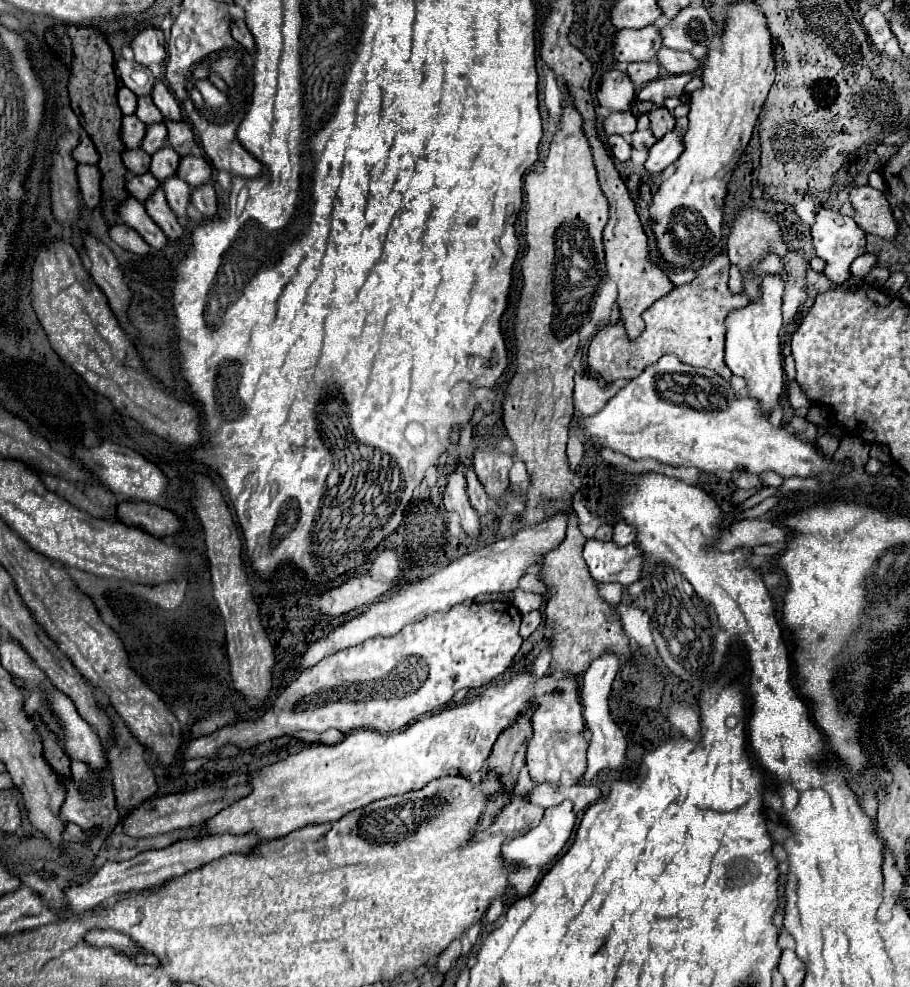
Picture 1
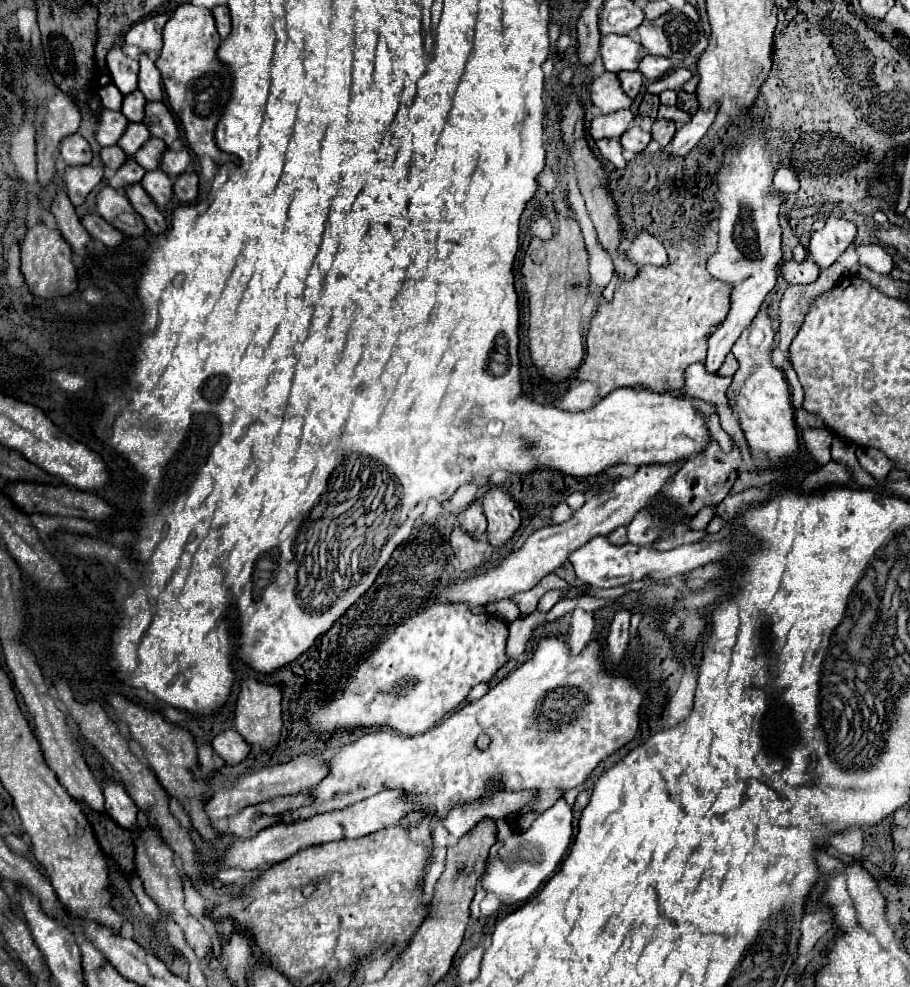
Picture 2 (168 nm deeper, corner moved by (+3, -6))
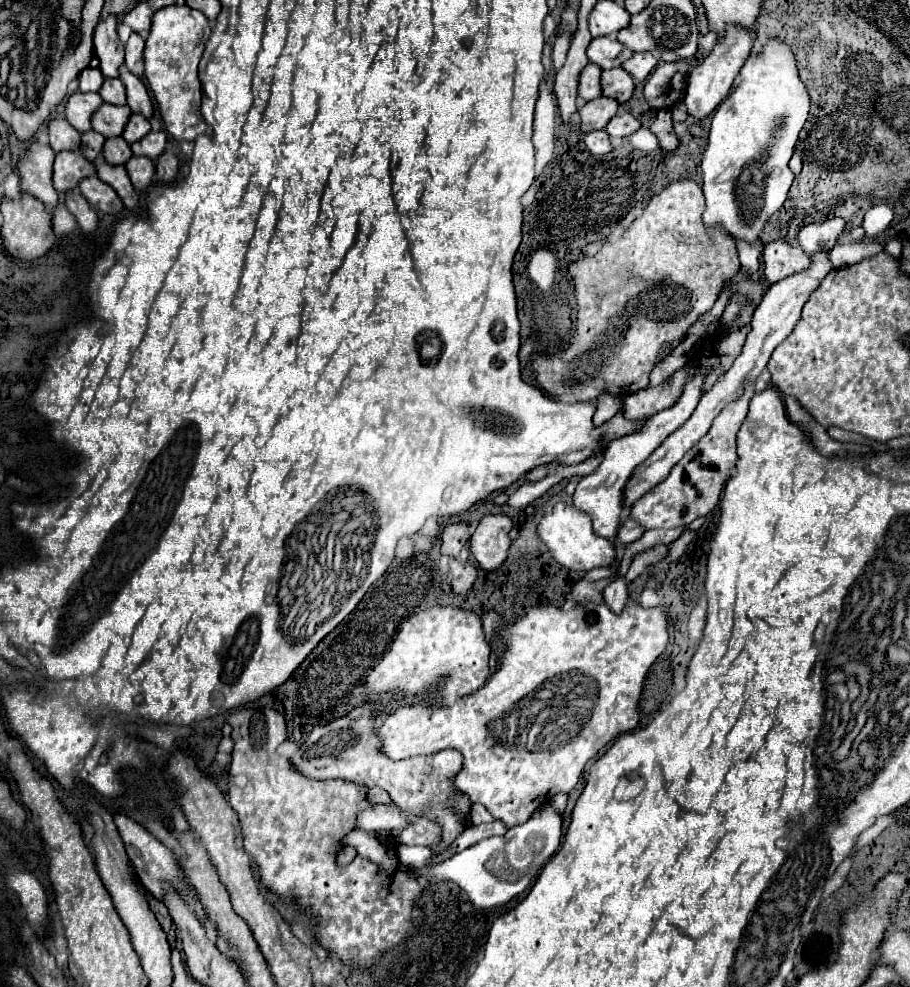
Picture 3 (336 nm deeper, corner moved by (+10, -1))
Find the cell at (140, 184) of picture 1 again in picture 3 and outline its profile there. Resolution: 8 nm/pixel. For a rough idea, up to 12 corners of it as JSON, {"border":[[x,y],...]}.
{"border":[[123,137],[107,139],[103,157],[109,165],[125,165],[131,147]]}

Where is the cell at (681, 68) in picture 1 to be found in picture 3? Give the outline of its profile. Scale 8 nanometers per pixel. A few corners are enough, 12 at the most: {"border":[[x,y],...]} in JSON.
{"border":[[635,53],[623,69],[635,79],[645,81],[655,69],[651,53]]}

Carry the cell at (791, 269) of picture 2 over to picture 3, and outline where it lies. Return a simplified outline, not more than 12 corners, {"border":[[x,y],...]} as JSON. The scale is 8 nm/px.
{"border":[[785,239],[765,245],[769,283],[811,267],[799,245]]}

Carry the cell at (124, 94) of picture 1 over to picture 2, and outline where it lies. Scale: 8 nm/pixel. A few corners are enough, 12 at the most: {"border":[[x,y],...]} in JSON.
{"border":[[114,84],[98,86],[100,104],[108,110],[122,108],[122,94]]}

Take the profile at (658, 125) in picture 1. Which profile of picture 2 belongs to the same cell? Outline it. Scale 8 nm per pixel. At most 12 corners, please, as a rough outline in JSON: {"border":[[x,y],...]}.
{"border":[[670,120],[652,124],[652,138],[664,148],[676,134]]}

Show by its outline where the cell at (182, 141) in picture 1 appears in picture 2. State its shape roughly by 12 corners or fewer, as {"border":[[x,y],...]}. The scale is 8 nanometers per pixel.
{"border":[[146,102],[150,134],[166,146],[178,140],[178,126],[164,102]]}

